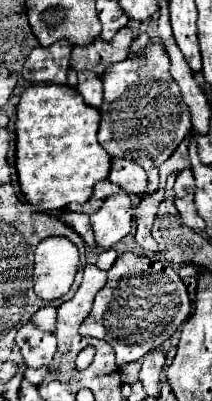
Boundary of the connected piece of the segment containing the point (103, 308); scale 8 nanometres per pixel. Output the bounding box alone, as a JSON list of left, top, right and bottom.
[80,252,192,366]

